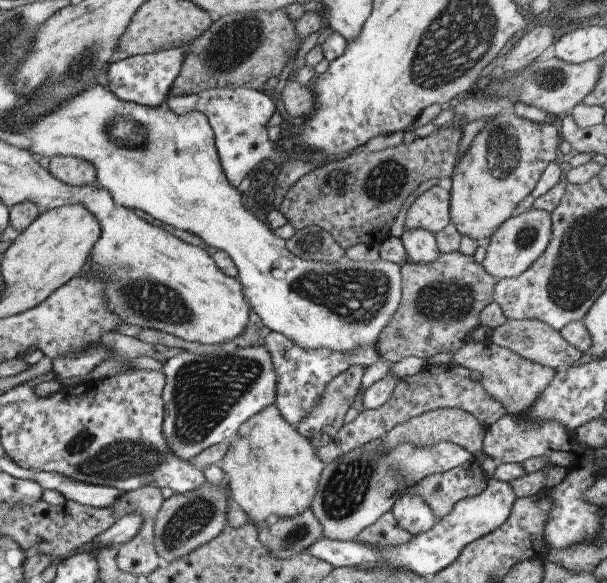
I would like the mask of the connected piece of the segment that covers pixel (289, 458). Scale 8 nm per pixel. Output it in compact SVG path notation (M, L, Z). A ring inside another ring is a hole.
M275 404L248 419L230 441L231 446L220 466L229 482L233 504L248 517L250 523L292 518L311 508L325 464L316 456L311 442L287 422Z

